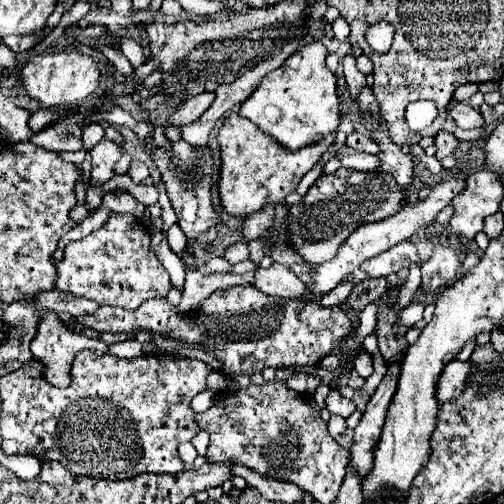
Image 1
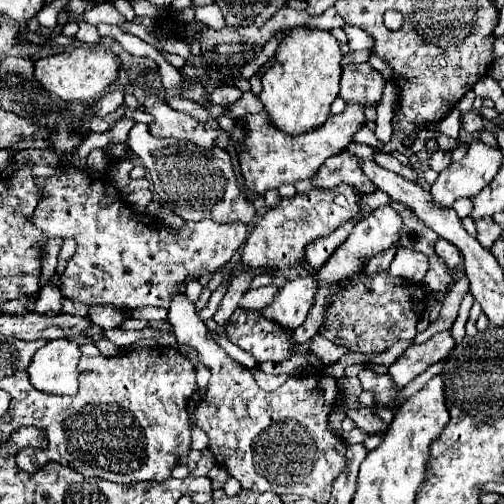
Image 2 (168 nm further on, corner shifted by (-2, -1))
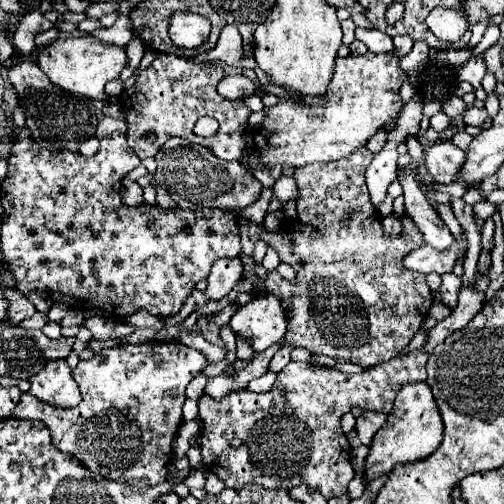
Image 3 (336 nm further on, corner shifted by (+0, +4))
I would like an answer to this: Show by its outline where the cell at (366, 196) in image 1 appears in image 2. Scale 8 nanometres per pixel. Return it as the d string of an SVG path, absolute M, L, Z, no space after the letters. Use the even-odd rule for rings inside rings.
M340 184L336 188L312 188L310 192L296 194L294 198L282 198L278 206L268 210L250 232L242 248L242 264L250 268L266 266L278 270L298 266L306 258L308 244L316 242L320 236L332 234L346 222L362 218L362 198L364 194L348 184Z

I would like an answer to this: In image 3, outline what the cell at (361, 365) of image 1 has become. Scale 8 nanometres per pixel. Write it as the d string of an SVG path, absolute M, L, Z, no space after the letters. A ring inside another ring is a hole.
M414 349L402 357L370 367L360 375L346 375L334 367L330 369L292 361L276 375L272 389L266 393L252 393L248 389L240 389L236 393L230 393L230 397L224 397L224 401L212 401L212 397L204 395L198 401L202 419L202 461L206 469L218 479L222 479L230 489L240 489L248 483L256 483L270 489L292 489L292 485L304 483L312 489L318 489L326 499L340 497L346 493L348 483L354 477L354 469L350 465L350 445L340 427L342 415L348 413L352 407L388 415L392 411L394 397L402 385L426 381L426 361L428 353L424 349ZM232 437L242 439L240 449L228 447L228 441Z

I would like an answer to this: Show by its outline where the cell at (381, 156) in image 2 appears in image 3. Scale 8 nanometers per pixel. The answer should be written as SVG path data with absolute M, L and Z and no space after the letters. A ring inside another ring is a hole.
M402 169L400 183L404 189L408 217L416 223L416 227L424 235L424 241L436 249L448 249L448 245L452 245L454 237L452 237L450 229L446 227L446 223L438 217L436 209L424 197L420 183L416 181L416 177L410 169Z

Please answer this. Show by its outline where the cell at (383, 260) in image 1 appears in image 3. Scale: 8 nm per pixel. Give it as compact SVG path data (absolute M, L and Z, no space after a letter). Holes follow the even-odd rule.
M462 239L462 241L454 241L454 245L450 245L448 249L444 251L438 251L430 245L422 245L420 249L408 253L408 257L404 257L404 265L412 271L422 271L422 273L452 273L456 261L464 261L466 257L466 249L468 249L468 243Z

